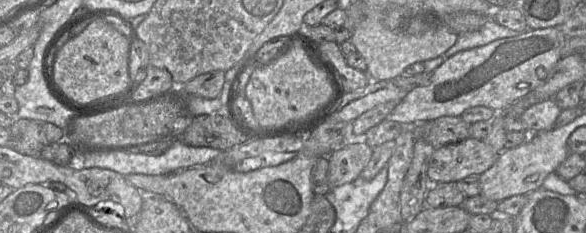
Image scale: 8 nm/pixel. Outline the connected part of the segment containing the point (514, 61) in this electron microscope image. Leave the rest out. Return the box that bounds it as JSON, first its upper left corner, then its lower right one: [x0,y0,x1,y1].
[385,27,566,127]

